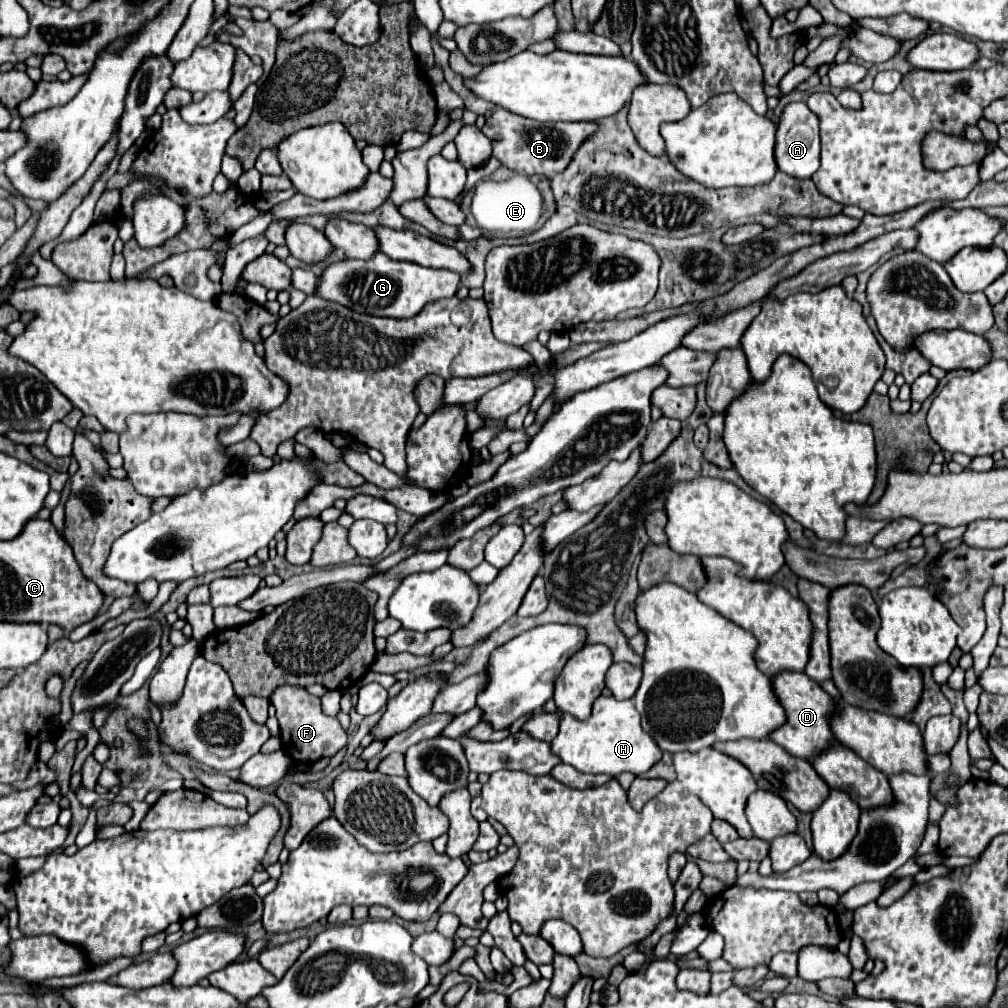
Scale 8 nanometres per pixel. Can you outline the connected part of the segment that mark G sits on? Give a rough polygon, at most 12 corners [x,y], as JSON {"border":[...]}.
{"border":[[377,252],[345,258],[315,294],[359,314],[413,318],[459,274]]}

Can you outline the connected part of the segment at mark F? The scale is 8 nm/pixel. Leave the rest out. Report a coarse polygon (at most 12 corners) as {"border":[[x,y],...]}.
{"border":[[299,686],[271,694],[297,762],[335,756],[347,732]]}

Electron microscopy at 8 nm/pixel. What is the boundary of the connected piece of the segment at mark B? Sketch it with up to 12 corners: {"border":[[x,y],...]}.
{"border":[[493,108],[483,134],[503,166],[555,176],[595,122],[535,122]]}

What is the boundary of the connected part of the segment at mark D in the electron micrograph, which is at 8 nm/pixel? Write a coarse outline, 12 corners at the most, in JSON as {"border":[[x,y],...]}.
{"border":[[807,674],[771,686],[787,720],[769,738],[811,760],[833,740],[835,700]]}

